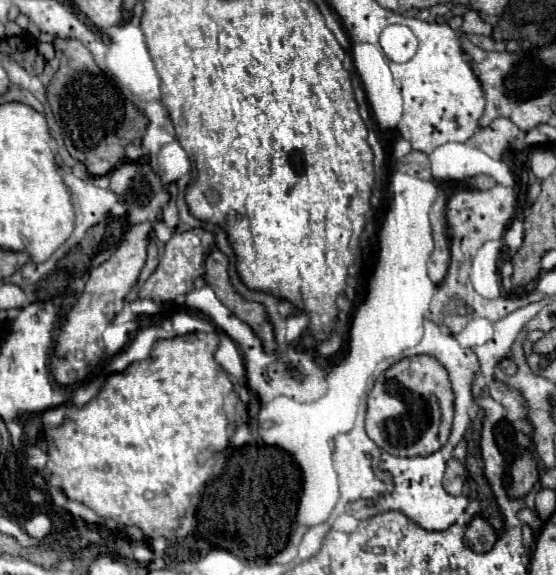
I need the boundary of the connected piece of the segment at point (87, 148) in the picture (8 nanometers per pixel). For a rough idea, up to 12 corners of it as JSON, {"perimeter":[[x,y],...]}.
{"perimeter":[[78,39],[46,97],[88,173],[124,163],[148,119]]}

